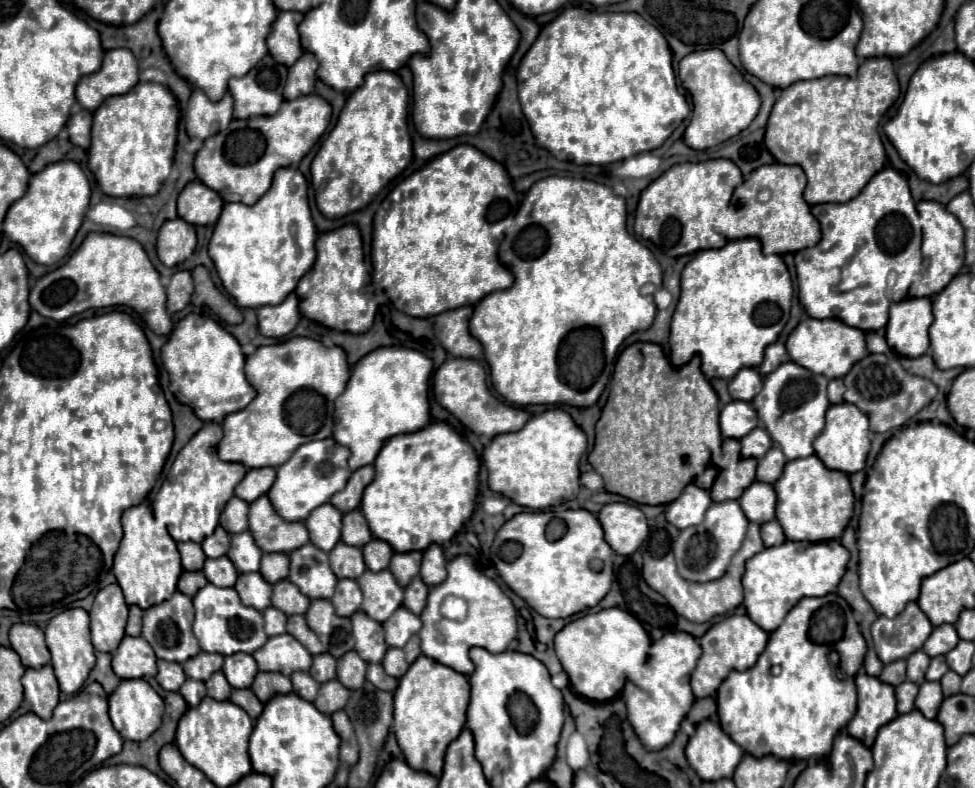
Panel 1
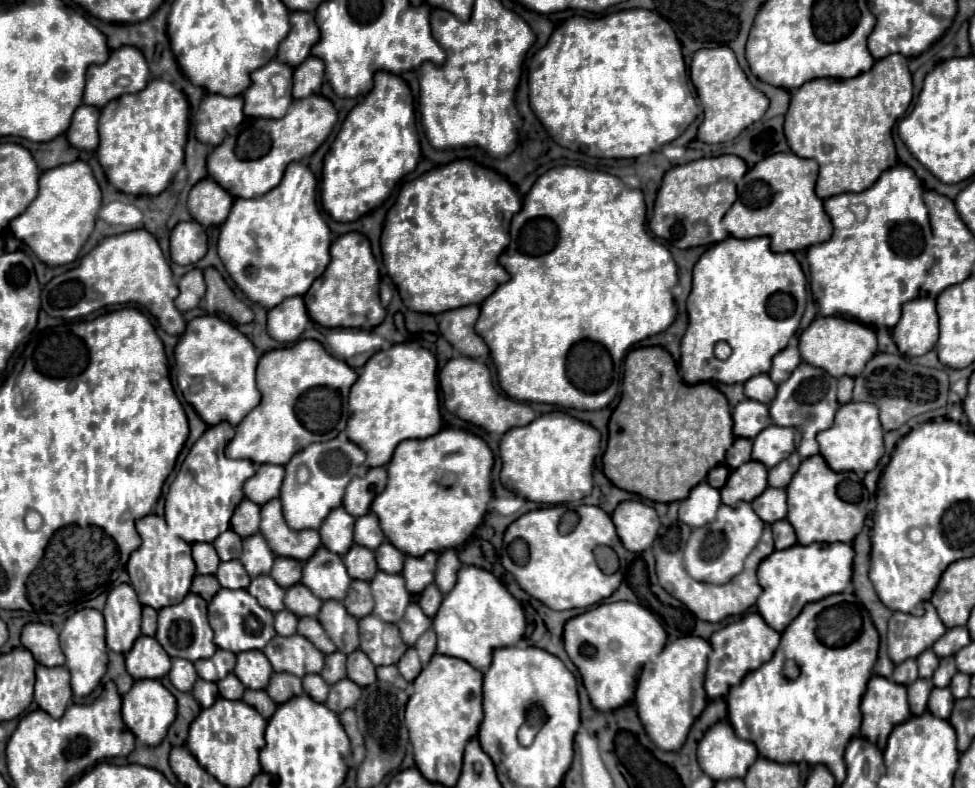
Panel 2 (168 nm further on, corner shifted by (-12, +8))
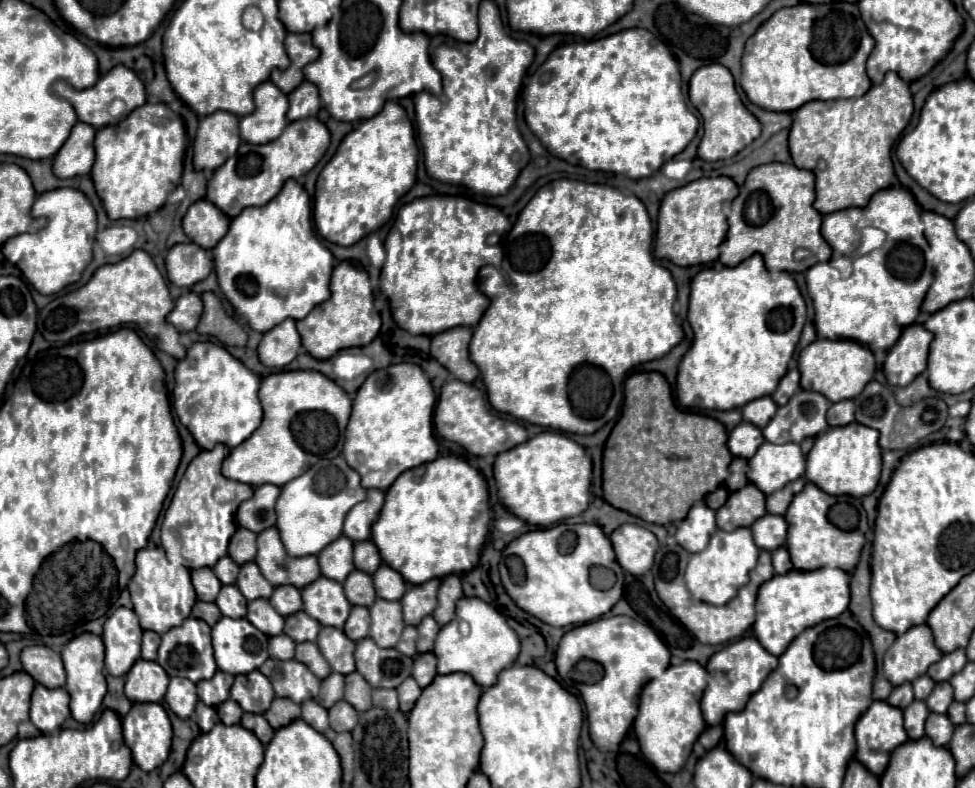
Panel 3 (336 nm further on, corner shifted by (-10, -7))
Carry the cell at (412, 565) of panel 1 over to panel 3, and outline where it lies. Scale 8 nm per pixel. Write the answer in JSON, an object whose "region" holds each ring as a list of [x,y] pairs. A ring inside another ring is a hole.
{"region":[[[431,579],[421,585],[409,585],[401,605],[403,605],[403,619],[407,625],[419,625],[419,621],[433,613],[437,607],[437,589],[439,589],[439,579]]]}

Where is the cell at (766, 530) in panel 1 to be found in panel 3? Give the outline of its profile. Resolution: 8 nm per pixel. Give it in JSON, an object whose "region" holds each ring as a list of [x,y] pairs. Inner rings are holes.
{"region":[[[779,547],[775,551],[771,551],[773,555],[773,567],[775,567],[775,573],[787,573],[793,569],[793,563],[789,559],[789,551],[785,547]]]}

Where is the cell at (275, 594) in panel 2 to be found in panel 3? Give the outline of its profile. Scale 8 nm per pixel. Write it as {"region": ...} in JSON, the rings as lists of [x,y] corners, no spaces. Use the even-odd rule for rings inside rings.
{"region":[[[255,599],[251,601],[249,605],[249,611],[247,611],[247,619],[259,627],[259,631],[263,631],[265,635],[273,637],[273,635],[279,635],[283,631],[283,615],[279,615],[271,603],[267,599]]]}

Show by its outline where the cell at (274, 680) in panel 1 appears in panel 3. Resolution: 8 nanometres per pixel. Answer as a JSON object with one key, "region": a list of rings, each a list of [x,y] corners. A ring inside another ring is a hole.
{"region":[[[275,697],[271,707],[265,711],[265,719],[271,723],[271,727],[279,729],[287,723],[291,723],[293,719],[299,719],[301,717],[301,705],[297,705],[295,701],[291,699],[281,699],[281,697]]]}

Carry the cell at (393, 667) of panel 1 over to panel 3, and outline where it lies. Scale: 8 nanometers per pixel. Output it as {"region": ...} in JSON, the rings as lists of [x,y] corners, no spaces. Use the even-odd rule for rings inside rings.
{"region":[[[407,677],[407,679],[397,687],[397,693],[399,693],[399,709],[401,709],[403,713],[407,713],[407,711],[413,709],[415,701],[419,699],[421,687],[415,683],[413,677]]]}

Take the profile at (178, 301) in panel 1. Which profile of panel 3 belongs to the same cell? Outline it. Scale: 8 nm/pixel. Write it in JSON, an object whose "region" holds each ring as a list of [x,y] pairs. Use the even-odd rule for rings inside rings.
{"region":[[[189,291],[189,293],[183,293],[175,301],[175,309],[167,315],[167,321],[171,325],[175,325],[177,331],[193,331],[199,323],[201,313],[203,313],[201,297],[193,291]]]}

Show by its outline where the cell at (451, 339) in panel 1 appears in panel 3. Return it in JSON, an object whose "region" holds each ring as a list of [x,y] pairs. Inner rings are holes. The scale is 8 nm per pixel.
{"region":[[[453,327],[451,331],[443,331],[431,337],[431,355],[451,375],[455,375],[455,379],[465,383],[473,383],[479,375],[479,369],[469,359],[471,335],[471,327]]]}

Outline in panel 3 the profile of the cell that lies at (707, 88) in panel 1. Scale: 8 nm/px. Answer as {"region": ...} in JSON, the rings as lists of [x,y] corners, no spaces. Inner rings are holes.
{"region":[[[719,63],[699,67],[699,71],[695,71],[689,81],[689,99],[703,117],[705,135],[699,143],[701,159],[705,159],[705,161],[729,159],[735,153],[739,153],[743,147],[747,147],[753,139],[759,137],[761,123],[757,121],[755,115],[749,113],[749,109],[739,99],[739,95],[735,91],[733,75],[731,75],[731,71],[727,71],[727,67],[723,67]]]}

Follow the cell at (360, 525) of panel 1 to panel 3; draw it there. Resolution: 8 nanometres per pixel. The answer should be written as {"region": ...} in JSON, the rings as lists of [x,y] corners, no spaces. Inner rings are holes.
{"region":[[[373,541],[355,543],[355,569],[371,575],[377,571],[379,565],[381,565],[381,555]]]}

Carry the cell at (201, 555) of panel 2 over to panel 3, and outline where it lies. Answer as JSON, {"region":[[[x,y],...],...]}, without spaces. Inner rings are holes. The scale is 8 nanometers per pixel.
{"region":[[[209,567],[191,571],[191,581],[193,581],[199,601],[215,601],[217,599],[221,583],[219,583],[219,579],[215,579],[215,573]]]}

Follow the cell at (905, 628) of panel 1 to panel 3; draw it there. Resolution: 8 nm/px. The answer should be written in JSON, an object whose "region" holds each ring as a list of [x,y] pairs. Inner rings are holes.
{"region":[[[929,625],[911,627],[887,649],[883,671],[893,685],[901,685],[927,673],[927,667],[937,663],[941,655],[943,653],[937,649]]]}

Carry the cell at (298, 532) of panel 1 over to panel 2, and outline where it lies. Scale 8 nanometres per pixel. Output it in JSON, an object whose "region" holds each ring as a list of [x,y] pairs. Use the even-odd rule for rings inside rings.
{"region":[[[275,498],[261,508],[261,536],[265,536],[271,552],[279,558],[293,558],[299,562],[309,560],[321,546],[317,532],[293,532],[283,518],[281,502]]]}

